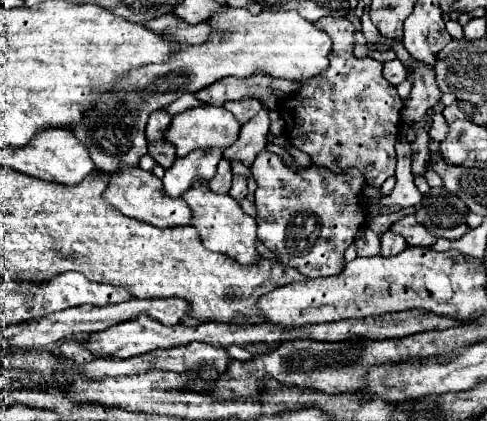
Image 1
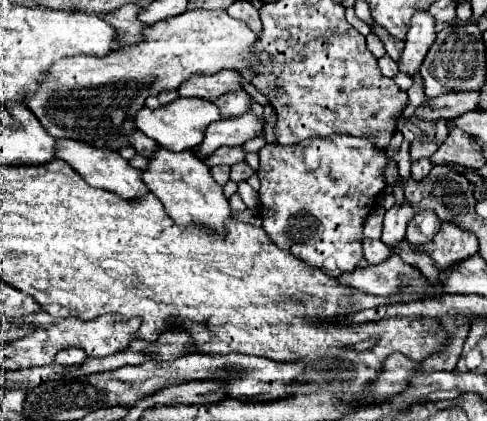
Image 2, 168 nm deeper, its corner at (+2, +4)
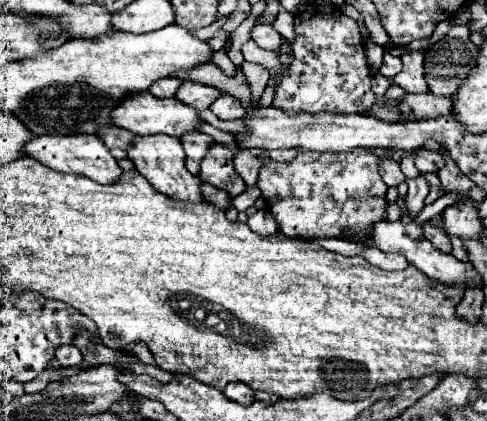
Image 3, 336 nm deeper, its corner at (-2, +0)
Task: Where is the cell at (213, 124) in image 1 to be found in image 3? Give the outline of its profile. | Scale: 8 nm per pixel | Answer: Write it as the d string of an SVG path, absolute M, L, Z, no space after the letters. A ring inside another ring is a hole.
M142 92L142 94L134 94L130 98L126 98L112 114L114 124L126 130L132 130L138 136L152 136L152 134L168 134L174 138L182 138L182 134L194 132L198 128L198 124L202 122L198 116L198 110L194 110L192 106L186 106L182 102L178 102L176 98L168 98L168 100L160 100L154 98L150 92Z

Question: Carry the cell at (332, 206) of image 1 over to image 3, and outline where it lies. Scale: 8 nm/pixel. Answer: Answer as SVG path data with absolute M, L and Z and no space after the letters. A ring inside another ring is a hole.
M354 148L348 152L310 152L310 150L298 150L298 156L292 162L274 162L268 154L262 154L262 170L258 174L258 188L266 200L268 210L272 212L272 216L276 218L280 232L290 236L290 238L304 238L304 240L314 240L314 238L344 238L344 234L352 234L354 238L364 238L372 232L372 226L380 220L386 218L386 190L388 186L384 184L384 180L380 178L380 156L372 154L370 150L362 150L362 148Z

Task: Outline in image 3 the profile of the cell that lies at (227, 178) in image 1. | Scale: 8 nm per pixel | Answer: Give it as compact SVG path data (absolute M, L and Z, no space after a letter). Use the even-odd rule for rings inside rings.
M214 144L212 150L206 154L206 158L202 160L200 178L212 186L226 190L234 198L246 190L246 184L234 170L232 158L234 158L232 152L228 152L220 144Z

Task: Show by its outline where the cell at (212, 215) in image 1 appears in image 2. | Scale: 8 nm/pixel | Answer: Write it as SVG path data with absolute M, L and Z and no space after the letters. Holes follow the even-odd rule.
M158 146L154 156L148 160L148 166L142 170L142 180L148 190L164 204L166 214L180 226L202 224L218 232L224 230L224 220L230 218L228 200L222 194L222 186L214 182L208 166L202 164L202 160L198 160L192 152L172 152Z

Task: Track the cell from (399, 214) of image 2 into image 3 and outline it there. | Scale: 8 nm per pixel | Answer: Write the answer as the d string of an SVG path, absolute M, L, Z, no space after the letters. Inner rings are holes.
M418 176L418 178L414 178L414 180L406 180L408 182L408 194L406 194L406 198L404 198L404 206L406 206L406 210L402 210L402 216L408 216L408 218L416 218L420 212L422 212L422 208L426 206L426 196L428 196L428 182L422 178L422 176Z

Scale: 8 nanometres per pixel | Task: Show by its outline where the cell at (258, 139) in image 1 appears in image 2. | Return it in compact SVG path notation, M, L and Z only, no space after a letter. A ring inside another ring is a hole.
M238 146L238 148L226 148L226 150L216 150L214 154L210 154L208 158L202 158L202 162L212 168L216 164L226 164L226 166L234 166L238 162L242 162L246 158L246 152Z

